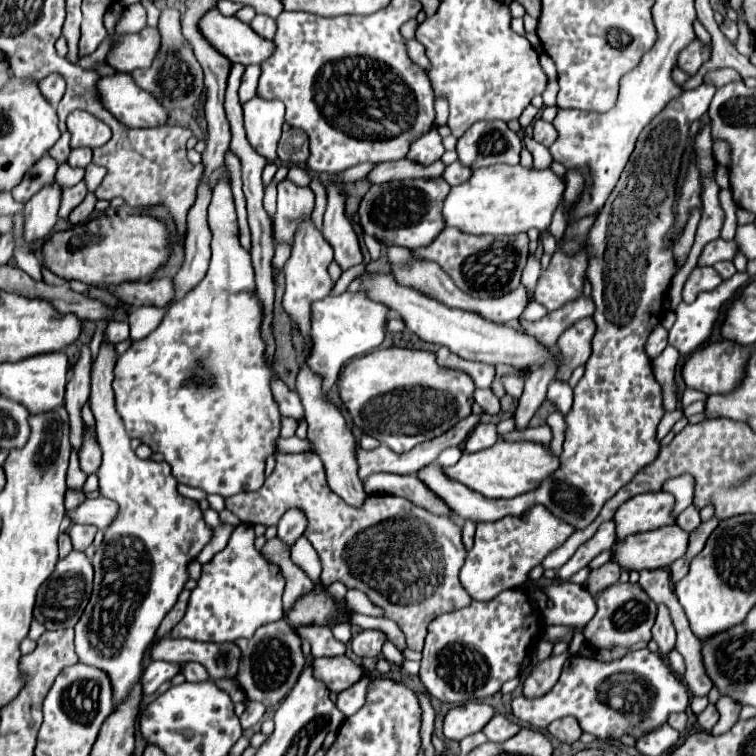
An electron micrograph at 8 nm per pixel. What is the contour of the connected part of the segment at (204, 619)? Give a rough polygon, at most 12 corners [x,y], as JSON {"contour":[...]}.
{"contour":[[253,526],[203,564],[171,638],[251,638],[283,618],[285,578]]}

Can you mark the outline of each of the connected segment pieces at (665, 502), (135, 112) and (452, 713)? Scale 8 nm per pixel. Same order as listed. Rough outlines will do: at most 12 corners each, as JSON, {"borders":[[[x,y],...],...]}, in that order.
{"borders":[[[637,494],[613,516],[615,542],[649,532],[671,518],[673,496]],[[131,74],[97,80],[101,104],[129,128],[167,120]],[[467,702],[447,712],[443,732],[463,740],[485,728],[495,708]]]}

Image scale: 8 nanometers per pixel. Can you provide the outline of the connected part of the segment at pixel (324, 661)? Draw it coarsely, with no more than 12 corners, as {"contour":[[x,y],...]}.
{"contour":[[347,656],[317,658],[315,676],[343,692],[365,676]]}

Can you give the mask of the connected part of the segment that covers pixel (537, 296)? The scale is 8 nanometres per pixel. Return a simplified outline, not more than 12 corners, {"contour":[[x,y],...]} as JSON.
{"contour":[[555,252],[533,300],[551,312],[579,298],[587,270],[577,256]]}

